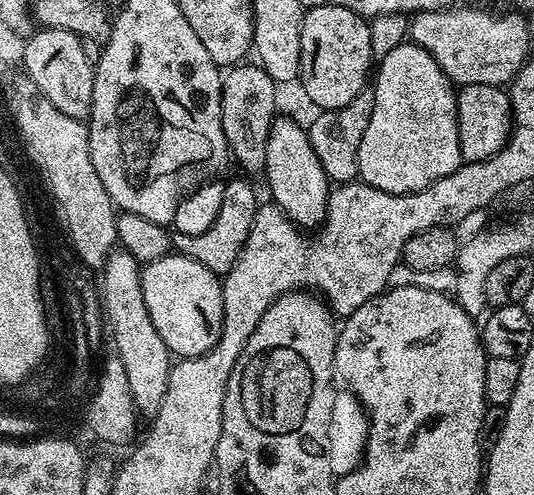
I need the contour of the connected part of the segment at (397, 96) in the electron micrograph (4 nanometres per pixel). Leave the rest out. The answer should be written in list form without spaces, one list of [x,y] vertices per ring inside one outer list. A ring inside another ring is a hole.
[[[414,42],[399,43],[384,59],[379,60],[374,71],[374,113],[370,113],[370,125],[362,133],[362,145],[358,145],[359,178],[374,189],[382,189],[395,195],[409,195],[426,189],[443,175],[454,173],[461,165],[458,141],[458,117],[456,116],[457,88],[452,80],[438,69],[438,61]]]

